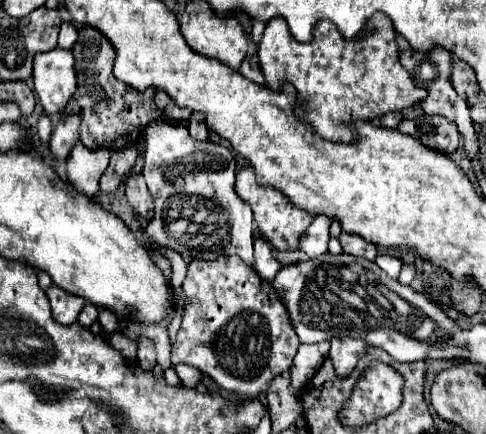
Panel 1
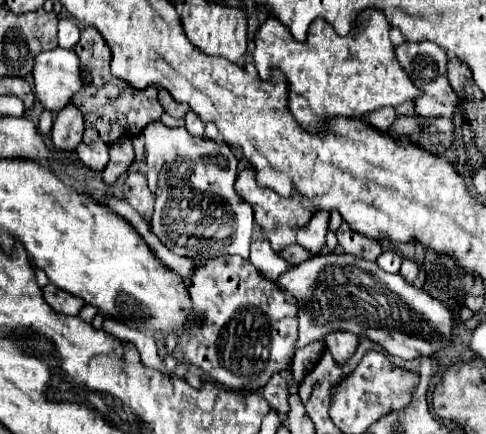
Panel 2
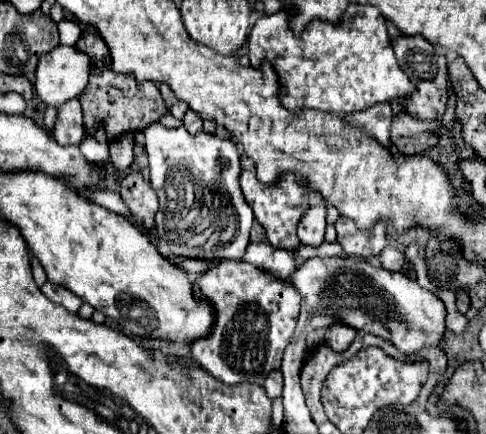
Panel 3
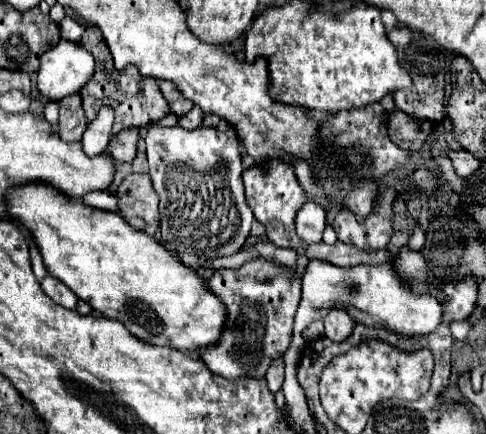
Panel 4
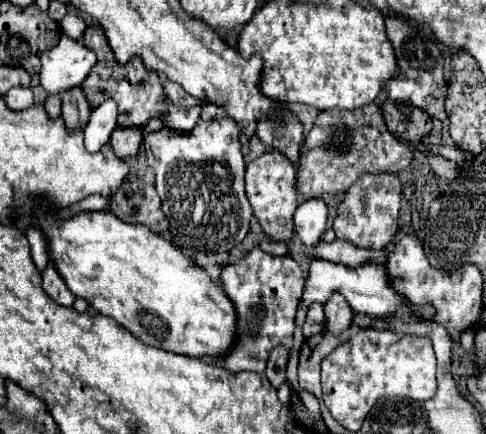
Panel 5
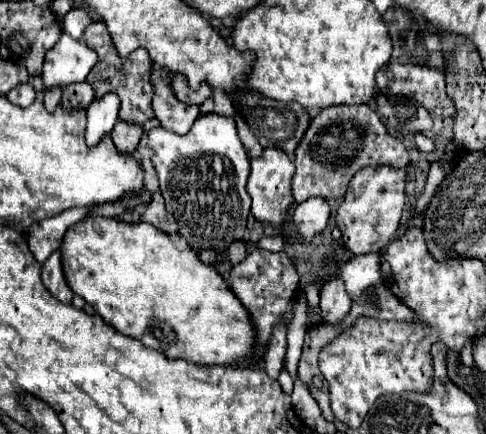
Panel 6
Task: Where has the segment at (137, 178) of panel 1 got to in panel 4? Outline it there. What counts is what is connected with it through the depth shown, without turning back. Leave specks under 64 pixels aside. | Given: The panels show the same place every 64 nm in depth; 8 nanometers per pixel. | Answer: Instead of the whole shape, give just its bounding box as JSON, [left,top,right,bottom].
[118,174,160,236]

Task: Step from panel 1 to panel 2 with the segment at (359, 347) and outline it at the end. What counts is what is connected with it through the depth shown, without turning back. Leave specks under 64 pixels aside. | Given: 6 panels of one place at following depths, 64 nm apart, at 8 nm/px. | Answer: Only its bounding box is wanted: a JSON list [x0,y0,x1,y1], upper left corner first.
[326,332,358,366]

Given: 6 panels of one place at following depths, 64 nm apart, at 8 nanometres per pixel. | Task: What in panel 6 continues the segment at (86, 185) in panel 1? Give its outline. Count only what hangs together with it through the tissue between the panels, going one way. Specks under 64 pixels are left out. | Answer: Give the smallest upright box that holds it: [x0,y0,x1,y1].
[86,96,120,146]

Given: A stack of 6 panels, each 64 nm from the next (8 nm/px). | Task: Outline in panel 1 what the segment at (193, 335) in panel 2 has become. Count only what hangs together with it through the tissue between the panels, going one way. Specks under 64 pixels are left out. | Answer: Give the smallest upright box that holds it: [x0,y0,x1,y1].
[172,256,298,398]

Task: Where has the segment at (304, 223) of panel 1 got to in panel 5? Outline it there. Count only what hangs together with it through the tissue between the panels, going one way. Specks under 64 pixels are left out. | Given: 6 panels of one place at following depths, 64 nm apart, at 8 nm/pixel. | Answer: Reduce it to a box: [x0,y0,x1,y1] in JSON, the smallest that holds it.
[246,150,300,242]

